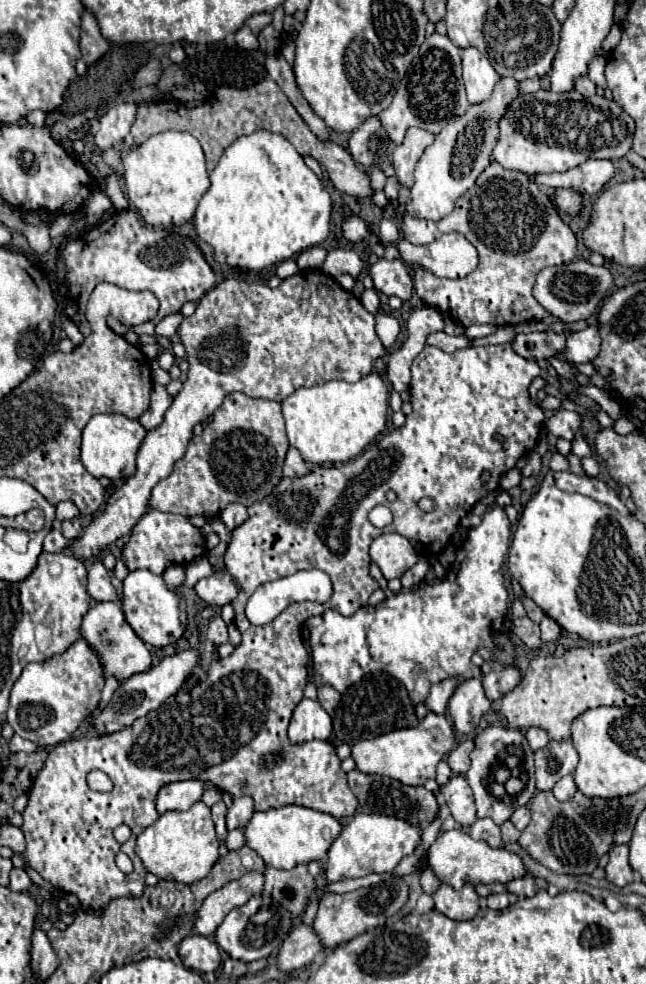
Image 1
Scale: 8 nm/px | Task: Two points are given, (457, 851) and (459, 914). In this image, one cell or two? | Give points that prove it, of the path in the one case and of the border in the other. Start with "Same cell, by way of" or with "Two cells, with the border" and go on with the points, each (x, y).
Two cells, with the border (442, 884), (450, 885), (453, 889), (461, 889), (467, 883), (474, 886)

